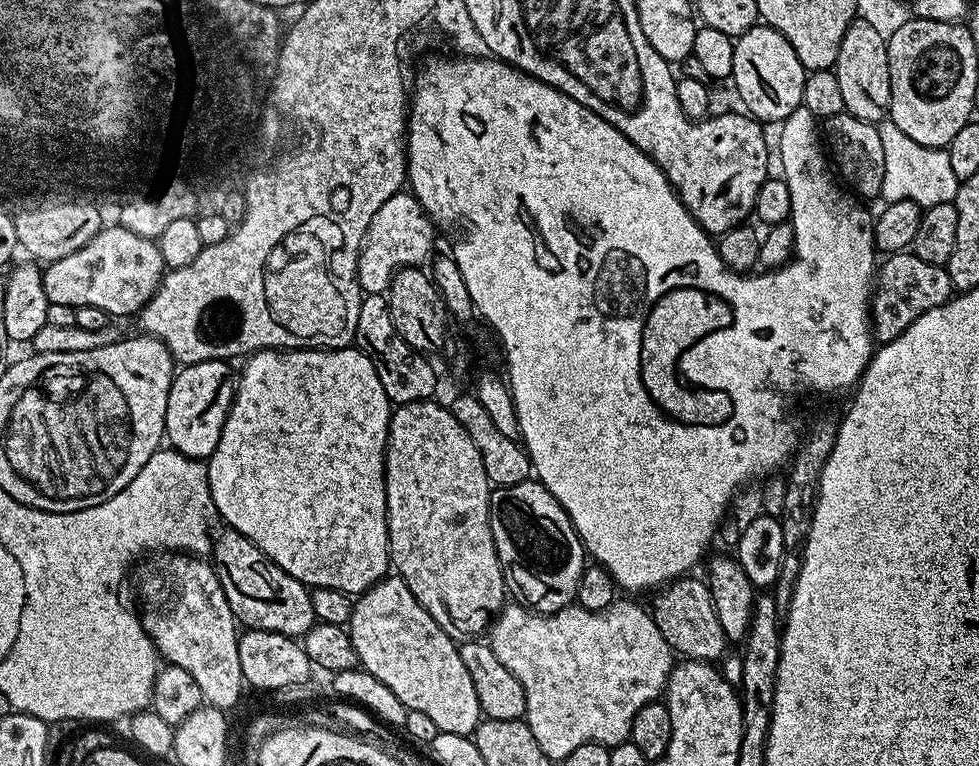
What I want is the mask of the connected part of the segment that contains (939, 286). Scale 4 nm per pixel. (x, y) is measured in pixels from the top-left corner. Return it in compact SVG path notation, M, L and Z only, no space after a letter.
M912 251L893 252L888 260L879 265L874 277L872 299L870 301L870 323L872 335L880 344L888 344L898 334L902 334L926 310L942 306L953 295L950 274L943 264L922 262Z

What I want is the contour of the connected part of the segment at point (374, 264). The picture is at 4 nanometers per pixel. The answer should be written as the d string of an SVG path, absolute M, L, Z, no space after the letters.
M401 190L395 192L389 200L382 202L378 214L374 214L374 218L364 235L364 245L360 247L360 257L356 267L356 281L360 284L361 293L370 296L387 293L392 276L398 269L418 268L427 265L434 256L432 247L436 244L436 236L438 237L438 232L431 218L429 218L421 204L416 201L416 197L412 195L411 191Z

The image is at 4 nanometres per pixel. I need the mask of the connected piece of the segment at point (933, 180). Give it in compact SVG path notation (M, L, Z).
M888 118L879 122L878 138L882 138L882 154L886 154L886 174L882 174L880 196L883 199L886 198L885 201L888 204L909 200L923 210L930 206L951 204L955 201L962 182L954 174L954 169L950 167L950 154L947 150L922 146L918 142L914 142L914 138L906 138L906 134L902 134L902 130L898 130L898 126L894 126L891 119Z

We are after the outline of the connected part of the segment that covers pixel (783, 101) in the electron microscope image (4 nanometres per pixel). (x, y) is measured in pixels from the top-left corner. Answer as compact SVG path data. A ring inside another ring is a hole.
M757 26L746 30L734 40L734 70L731 83L736 83L736 92L747 111L761 122L784 121L794 110L802 107L802 90L806 73L794 46L778 34L778 30Z

